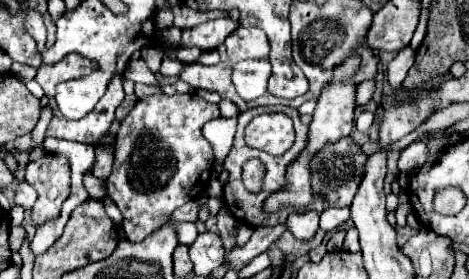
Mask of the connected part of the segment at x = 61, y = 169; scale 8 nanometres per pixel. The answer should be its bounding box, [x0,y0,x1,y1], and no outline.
[26,152,70,228]

